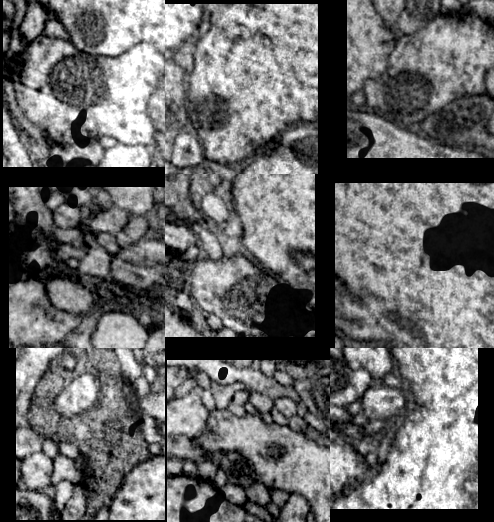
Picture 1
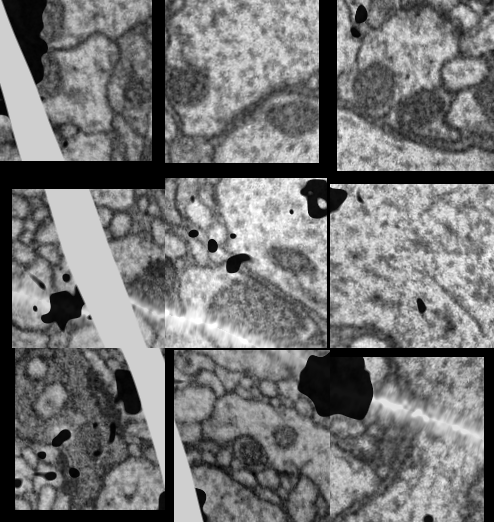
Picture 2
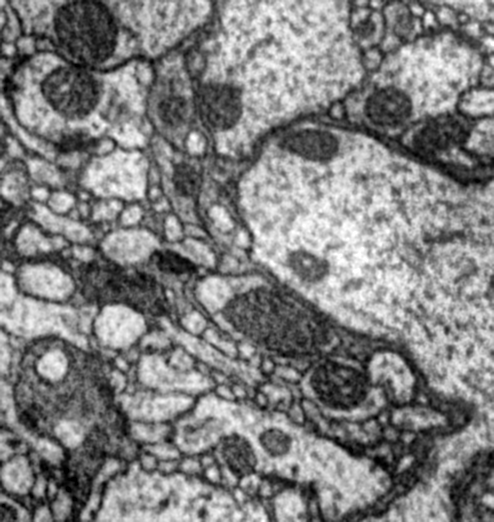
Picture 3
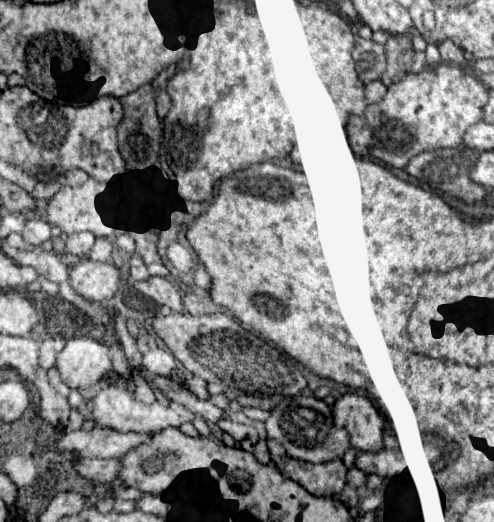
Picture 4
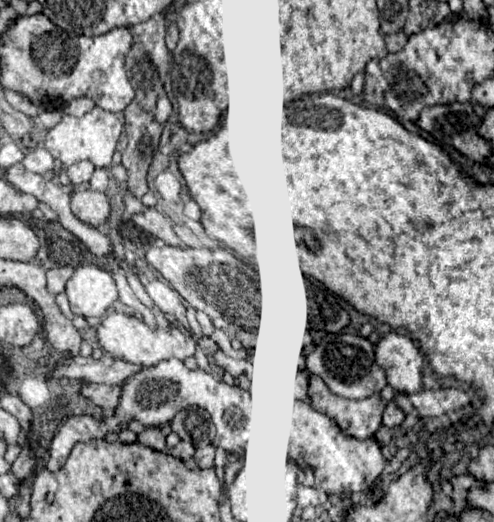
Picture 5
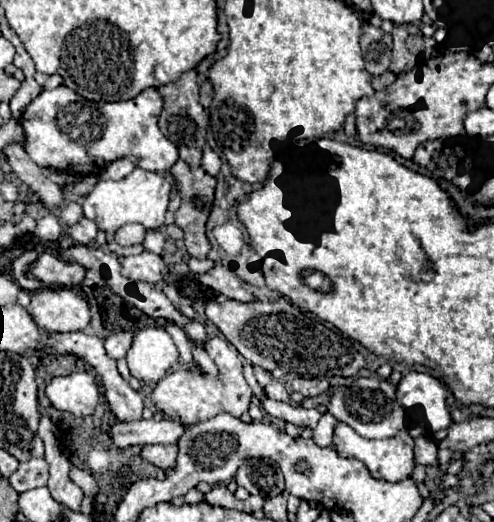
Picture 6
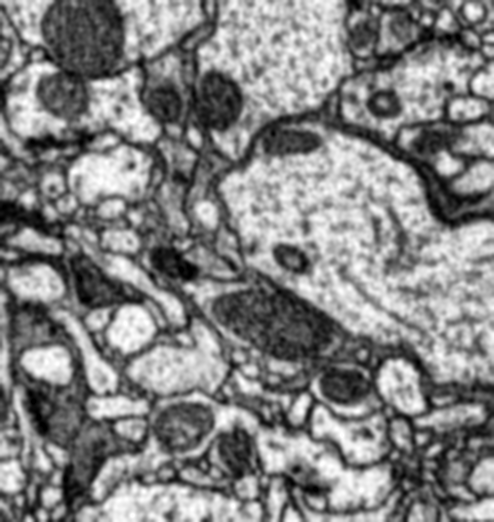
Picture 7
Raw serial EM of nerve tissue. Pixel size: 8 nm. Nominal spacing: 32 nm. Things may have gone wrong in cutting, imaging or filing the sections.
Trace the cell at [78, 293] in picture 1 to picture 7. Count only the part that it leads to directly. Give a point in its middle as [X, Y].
[35, 282]

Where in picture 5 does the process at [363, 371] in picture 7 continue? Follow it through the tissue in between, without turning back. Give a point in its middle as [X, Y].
[348, 364]

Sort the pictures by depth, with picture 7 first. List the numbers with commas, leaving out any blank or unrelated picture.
7, 6, 5, 4, 3, 2, 1

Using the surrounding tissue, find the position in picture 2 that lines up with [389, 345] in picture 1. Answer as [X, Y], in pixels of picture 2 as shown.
[370, 327]

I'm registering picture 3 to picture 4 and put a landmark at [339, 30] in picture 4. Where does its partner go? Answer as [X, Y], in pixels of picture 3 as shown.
[335, 0]

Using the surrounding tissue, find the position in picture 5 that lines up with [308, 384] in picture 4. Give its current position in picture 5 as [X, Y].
[351, 320]

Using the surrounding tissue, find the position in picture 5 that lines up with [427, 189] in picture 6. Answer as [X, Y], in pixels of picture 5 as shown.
[427, 154]

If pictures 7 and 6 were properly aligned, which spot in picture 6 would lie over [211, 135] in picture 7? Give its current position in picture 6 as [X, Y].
[228, 158]

